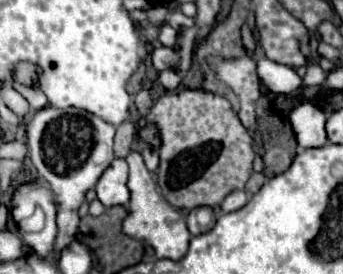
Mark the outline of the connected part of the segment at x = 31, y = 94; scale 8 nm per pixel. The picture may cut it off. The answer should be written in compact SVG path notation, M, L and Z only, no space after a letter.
M20 87L20 91L24 93L24 97L30 101L30 105L34 107L34 111L38 111L38 109L44 109L46 105L48 105L48 99L46 99L46 95L40 91L36 91L36 89L28 89L28 87Z

